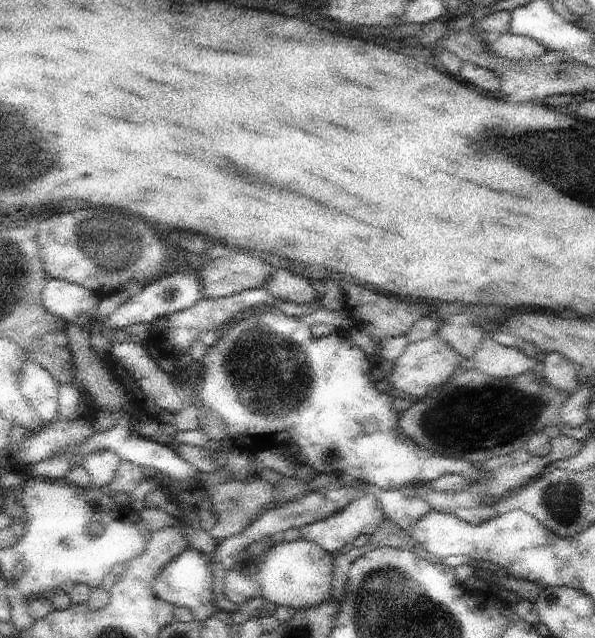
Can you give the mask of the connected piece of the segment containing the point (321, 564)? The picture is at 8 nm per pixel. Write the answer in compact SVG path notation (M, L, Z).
M300 538L297 541L282 541L270 547L259 567L256 579L268 601L286 605L292 609L311 608L331 599L333 594L333 569L335 556L320 545Z

